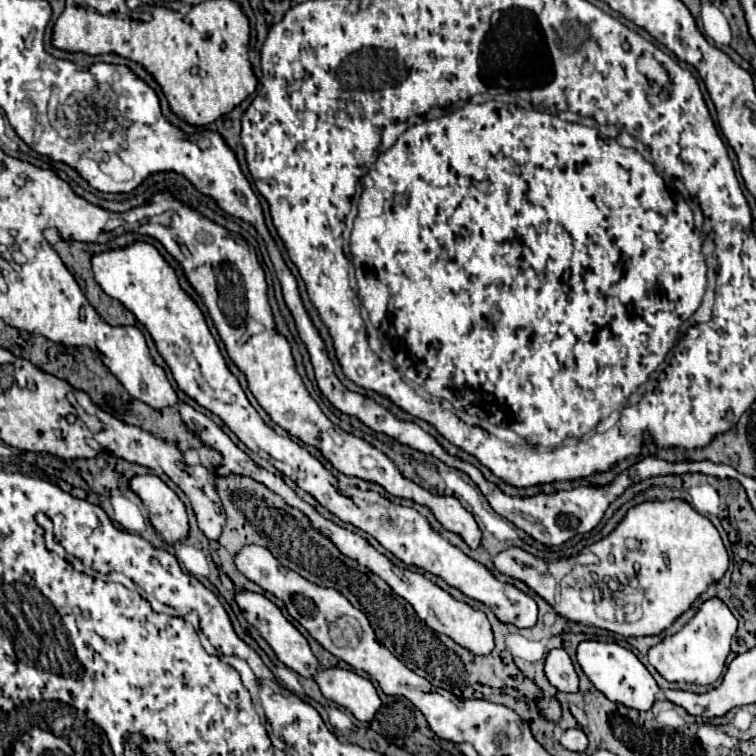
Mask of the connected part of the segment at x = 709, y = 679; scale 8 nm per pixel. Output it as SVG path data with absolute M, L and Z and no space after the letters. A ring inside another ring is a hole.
M709 598L677 634L665 636L659 644L651 646L647 652L647 660L669 682L691 682L709 686L725 672L725 660L735 632L737 618L731 614L727 604L719 598Z

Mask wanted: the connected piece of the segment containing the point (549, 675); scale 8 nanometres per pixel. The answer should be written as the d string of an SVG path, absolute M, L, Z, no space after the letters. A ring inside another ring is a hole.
M563 648L547 652L543 672L545 672L545 678L549 680L549 684L555 686L557 690L577 692L577 674L575 674L571 658L567 656L567 652Z

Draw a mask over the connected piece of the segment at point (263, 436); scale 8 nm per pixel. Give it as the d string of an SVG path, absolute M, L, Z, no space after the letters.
M137 240L125 248L93 254L91 268L103 292L127 306L135 314L135 318L149 330L159 354L171 368L177 386L197 404L219 416L251 452L267 458L283 476L291 478L299 488L309 492L331 514L371 534L383 548L387 548L405 564L419 566L443 578L449 586L461 590L465 596L483 602L495 612L501 622L521 628L521 618L527 618L523 620L523 628L535 626L538 606L531 596L519 592L511 584L499 582L481 562L465 556L457 546L453 546L435 532L426 518L415 509L393 504L391 500L383 498L373 490L359 490L351 496L345 496L337 486L337 478L315 456L311 456L295 440L279 436L271 426L267 426L261 420L259 412L247 400L243 388L239 386L239 380L227 368L225 358L205 324L203 312L193 302L193 298L179 286L175 270L165 262L165 258L153 244Z

